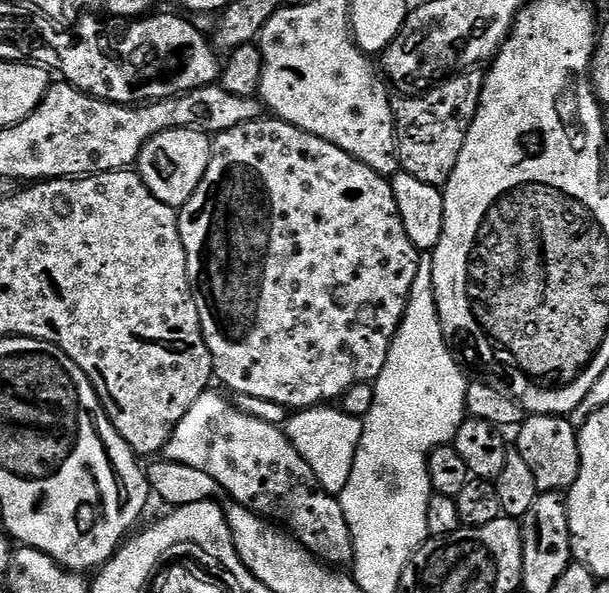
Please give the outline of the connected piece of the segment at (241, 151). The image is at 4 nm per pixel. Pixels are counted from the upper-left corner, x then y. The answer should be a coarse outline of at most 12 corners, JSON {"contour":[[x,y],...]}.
{"contour":[[276,117],[179,209],[214,376],[372,384],[419,252],[392,182]]}

